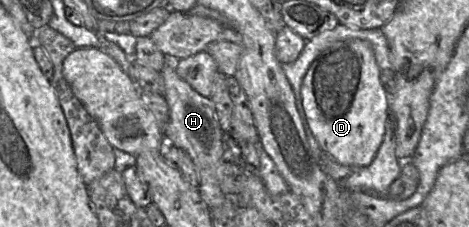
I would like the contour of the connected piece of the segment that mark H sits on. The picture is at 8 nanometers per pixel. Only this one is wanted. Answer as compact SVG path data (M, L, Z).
M165 55L161 76L164 80L163 97L169 108L169 120L162 129L167 145L173 145L184 150L191 157L199 175L199 192L201 198L212 210L220 206L226 195L222 192L217 179L217 167L223 153L223 131L217 117L215 104L210 98L195 91L177 74L177 64L180 59Z

